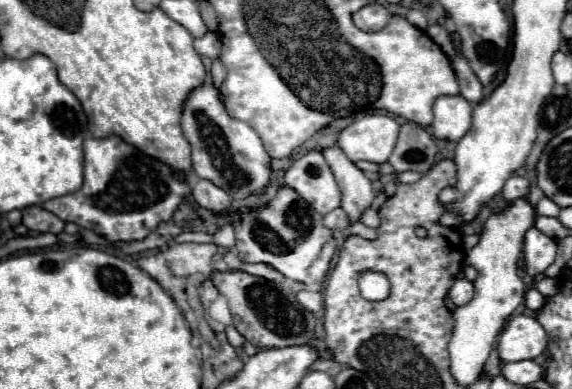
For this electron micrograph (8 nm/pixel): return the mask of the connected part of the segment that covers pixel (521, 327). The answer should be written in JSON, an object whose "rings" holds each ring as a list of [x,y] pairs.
{"rings":[[[514,316],[498,338],[498,352],[502,362],[534,360],[544,352],[548,344],[546,330],[536,318]]]}

